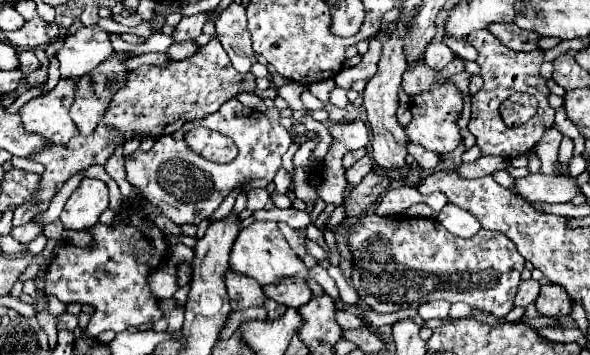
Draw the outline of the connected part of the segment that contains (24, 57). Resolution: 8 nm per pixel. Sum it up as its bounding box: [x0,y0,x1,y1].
[17,48,39,76]

